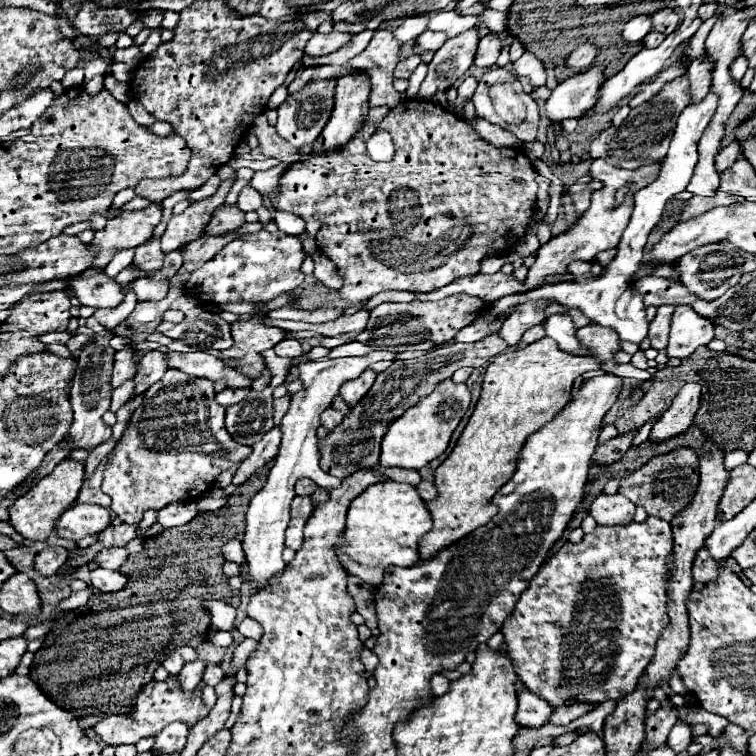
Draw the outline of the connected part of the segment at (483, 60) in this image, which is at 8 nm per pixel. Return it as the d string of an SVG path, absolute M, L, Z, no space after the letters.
M486 35L480 39L480 47L478 47L478 53L476 53L476 59L474 59L474 65L476 67L484 67L484 69L490 69L498 55L500 55L500 41L496 35Z

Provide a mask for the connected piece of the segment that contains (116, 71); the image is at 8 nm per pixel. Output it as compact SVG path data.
M114 63L112 65L112 75L118 79L118 81L130 81L132 75L134 75L134 67L126 65L126 63Z

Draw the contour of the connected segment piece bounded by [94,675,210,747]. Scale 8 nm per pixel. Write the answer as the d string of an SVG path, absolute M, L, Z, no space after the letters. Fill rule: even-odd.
M168 675L168 679L164 679L164 681L152 679L148 685L144 685L144 689L136 697L134 707L130 707L126 713L112 713L112 715L102 717L94 725L94 731L106 745L112 745L112 747L136 745L144 737L158 735L172 721L184 721L188 727L194 727L200 719L204 719L208 715L208 711L210 711L210 707L204 705L200 689L182 691L182 687L178 683L178 675Z

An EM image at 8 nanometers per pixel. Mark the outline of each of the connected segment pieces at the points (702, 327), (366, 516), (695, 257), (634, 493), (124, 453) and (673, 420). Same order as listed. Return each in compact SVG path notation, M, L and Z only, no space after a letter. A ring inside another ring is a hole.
M678 305L672 317L670 343L666 347L668 357L686 359L700 345L708 345L714 339L714 323L696 315L692 307Z
M382 481L360 493L348 509L344 539L336 547L340 565L348 575L378 587L384 581L384 569L390 565L412 567L418 563L418 539L432 527L430 513L412 485Z
M710 243L710 245L702 245L694 251L690 251L688 255L684 255L678 261L678 269L680 269L680 281L686 285L686 289L690 293L694 293L696 297L704 299L704 301L714 301L718 297L724 295L724 291L728 291L730 287L738 285L740 277L742 277L742 263L744 263L744 255L742 251L738 251L736 247L732 247L730 243Z
M678 447L666 455L658 455L648 465L640 467L632 475L620 479L620 493L628 497L636 507L644 507L648 515L670 521L680 509L684 509L698 487L698 455L690 447Z
M184 377L184 383L180 385L176 379L170 383L158 383L158 387L150 387L146 395L152 395L152 399L170 399L170 415L166 417L144 417L144 407L138 409L130 421L130 427L118 441L114 449L114 457L108 463L104 471L104 483L102 491L112 497L112 513L120 517L124 523L138 523L142 521L144 511L148 509L162 509L168 503L174 501L192 501L198 499L206 489L210 489L216 481L216 477L230 469L232 463L244 461L252 449L236 443L226 427L224 427L224 413L226 409L214 401L214 383L208 379L188 379Z
M686 383L674 397L670 409L654 425L650 441L660 443L674 435L684 433L694 423L694 415L700 407L700 395L702 395L702 383Z

